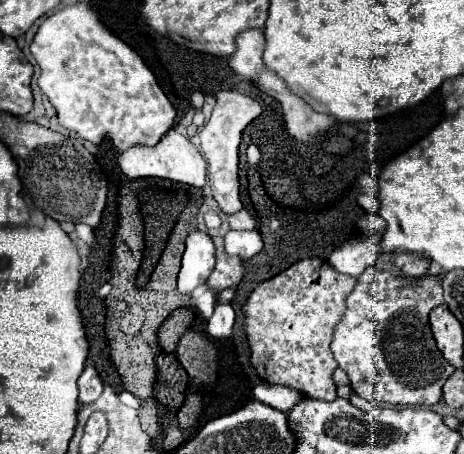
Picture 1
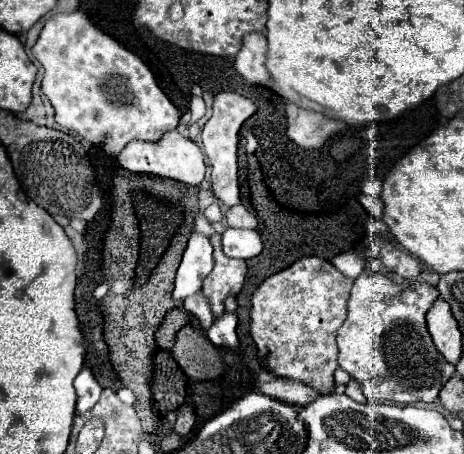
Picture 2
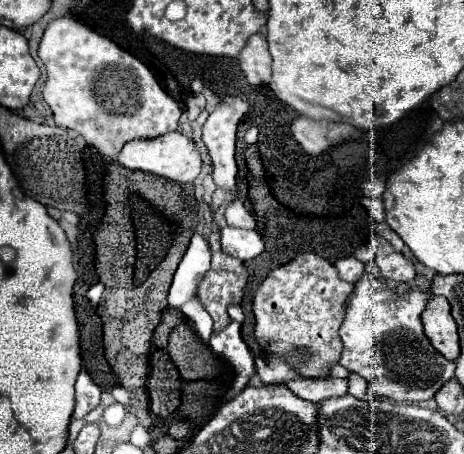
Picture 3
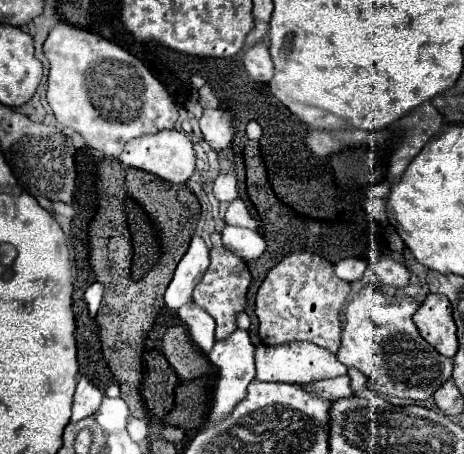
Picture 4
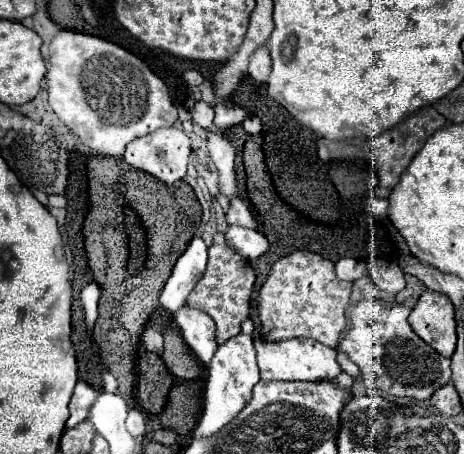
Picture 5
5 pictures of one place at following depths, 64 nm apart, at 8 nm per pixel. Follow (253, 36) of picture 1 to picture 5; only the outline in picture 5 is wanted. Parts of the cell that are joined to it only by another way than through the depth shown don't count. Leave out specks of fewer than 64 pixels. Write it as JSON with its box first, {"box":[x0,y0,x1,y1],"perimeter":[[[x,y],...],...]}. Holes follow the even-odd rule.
{"box":[248,46,272,82],"perimeter":[[[266,46],[256,48],[256,52],[250,56],[250,68],[248,68],[250,76],[256,82],[266,82],[270,76],[270,68],[272,68],[272,60],[270,60],[268,48]]]}

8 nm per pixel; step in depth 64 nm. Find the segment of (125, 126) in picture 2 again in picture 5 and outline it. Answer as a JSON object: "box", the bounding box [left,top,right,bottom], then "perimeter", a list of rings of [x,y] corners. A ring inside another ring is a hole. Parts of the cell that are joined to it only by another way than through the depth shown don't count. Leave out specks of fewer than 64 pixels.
{"box":[48,30,178,156],"perimeter":[[[60,30],[48,50],[48,104],[56,116],[98,154],[122,156],[132,138],[172,126],[178,120],[166,84],[140,58],[118,44],[82,32]]]}

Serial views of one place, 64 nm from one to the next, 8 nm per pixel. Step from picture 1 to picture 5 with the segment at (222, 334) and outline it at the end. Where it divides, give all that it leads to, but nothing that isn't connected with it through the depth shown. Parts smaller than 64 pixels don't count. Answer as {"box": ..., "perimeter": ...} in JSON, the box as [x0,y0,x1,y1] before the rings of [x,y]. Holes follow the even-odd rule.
{"box":[194,334,260,436],"perimeter":[[[236,334],[226,344],[220,344],[208,368],[208,382],[204,386],[204,410],[194,430],[194,436],[212,436],[224,424],[232,420],[252,398],[252,386],[260,382],[260,372],[256,364],[256,352],[252,338],[248,334]]]}

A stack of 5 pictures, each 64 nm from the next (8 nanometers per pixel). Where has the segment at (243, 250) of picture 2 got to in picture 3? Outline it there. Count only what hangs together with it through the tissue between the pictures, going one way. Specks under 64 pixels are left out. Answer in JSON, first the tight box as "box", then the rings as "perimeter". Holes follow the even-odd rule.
{"box":[220,226,264,260],"perimeter":[[[226,226],[220,234],[222,234],[222,250],[238,260],[252,260],[264,250],[264,242],[256,230]]]}

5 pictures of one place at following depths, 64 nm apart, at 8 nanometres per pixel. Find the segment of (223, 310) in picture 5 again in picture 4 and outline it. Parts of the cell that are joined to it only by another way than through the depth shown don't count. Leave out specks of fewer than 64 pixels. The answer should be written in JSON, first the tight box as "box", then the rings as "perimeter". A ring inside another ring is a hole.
{"box":[194,232,252,338],"perimeter":[[[218,232],[212,234],[210,260],[210,268],[206,270],[200,284],[194,288],[194,302],[216,320],[216,338],[224,338],[232,332],[232,328],[236,328],[236,314],[242,312],[246,306],[246,292],[252,276],[244,260],[240,260],[222,246],[222,238]]]}

